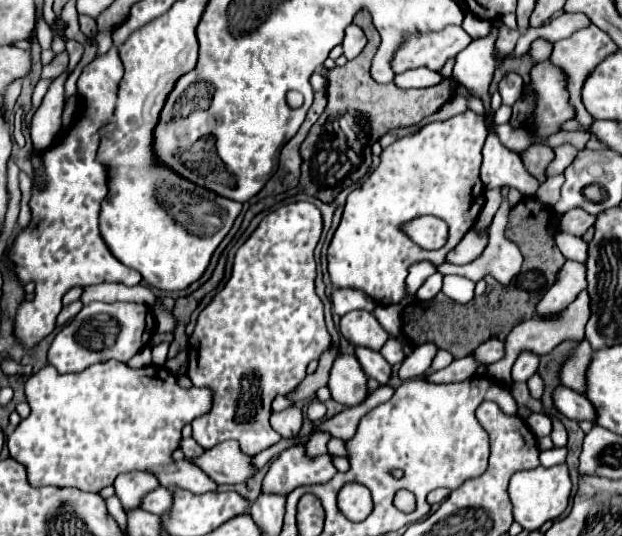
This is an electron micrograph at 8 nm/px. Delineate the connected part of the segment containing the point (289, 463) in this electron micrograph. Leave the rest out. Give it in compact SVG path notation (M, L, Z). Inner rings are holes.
M293 445L285 449L269 467L263 479L265 493L291 493L301 485L327 483L337 473L333 465L333 455L323 453L319 457L309 457L305 445Z

